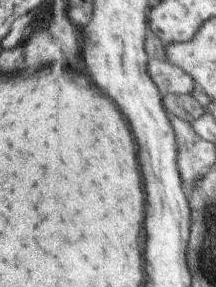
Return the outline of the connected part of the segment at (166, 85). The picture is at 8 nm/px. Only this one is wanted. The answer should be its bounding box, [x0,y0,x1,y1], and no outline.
[149,58,197,94]

